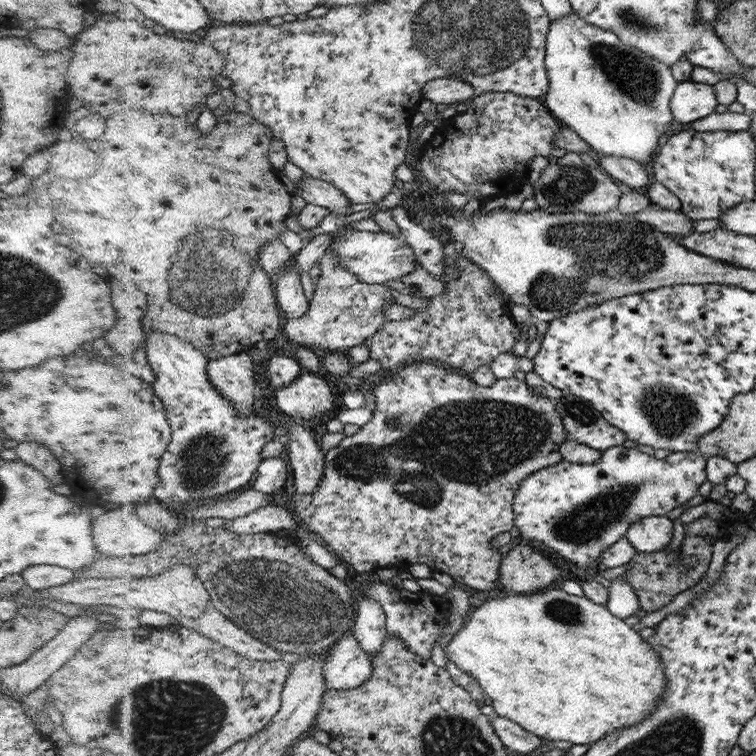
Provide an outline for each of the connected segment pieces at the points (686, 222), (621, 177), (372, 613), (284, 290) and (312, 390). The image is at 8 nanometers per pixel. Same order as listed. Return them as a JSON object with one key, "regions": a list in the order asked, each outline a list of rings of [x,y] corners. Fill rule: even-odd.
{"regions":[[[[650,206],[642,212],[634,213],[633,216],[666,235],[692,233],[692,220],[680,210],[670,211]]],[[[600,156],[597,160],[604,172],[608,172],[613,180],[626,184],[632,190],[642,188],[652,181],[650,168],[646,168],[640,161],[630,157]]],[[[367,592],[361,593],[358,624],[353,632],[371,658],[382,648],[387,637],[384,611]]],[[[288,268],[276,279],[276,286],[281,310],[288,320],[304,318],[309,313],[311,302],[304,292],[302,275]]],[[[305,370],[290,386],[276,391],[283,412],[298,420],[312,420],[337,408],[336,396],[323,375]]]]}

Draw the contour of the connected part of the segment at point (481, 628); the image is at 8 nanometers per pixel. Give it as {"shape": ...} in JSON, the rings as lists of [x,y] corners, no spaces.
{"shape":[[[548,588],[536,593],[530,594],[492,594],[482,605],[472,607],[474,611],[470,619],[463,622],[462,627],[450,643],[444,647],[444,650],[450,661],[454,662],[462,671],[471,674],[480,686],[486,691],[491,705],[494,707],[495,714],[516,721],[522,729],[533,733],[536,737],[541,737],[548,741],[568,741],[574,744],[590,746],[602,741],[606,734],[628,728],[632,724],[642,722],[644,718],[650,716],[650,712],[656,710],[656,704],[660,698],[664,699],[667,692],[667,678],[665,668],[661,661],[660,655],[654,650],[654,647],[648,640],[644,640],[638,632],[634,632],[624,619],[616,618],[605,605],[594,604],[589,597],[580,597],[570,595],[562,589]]]}

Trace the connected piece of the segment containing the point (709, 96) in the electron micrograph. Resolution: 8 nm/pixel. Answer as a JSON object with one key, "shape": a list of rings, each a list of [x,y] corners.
{"shape":[[[688,80],[676,84],[670,107],[676,124],[688,124],[714,113],[717,105],[712,85]]]}

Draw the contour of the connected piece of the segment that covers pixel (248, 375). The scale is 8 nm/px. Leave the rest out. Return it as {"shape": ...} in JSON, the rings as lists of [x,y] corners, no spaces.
{"shape":[[[249,353],[234,354],[209,365],[212,382],[238,410],[250,414],[256,406],[256,364]]]}

